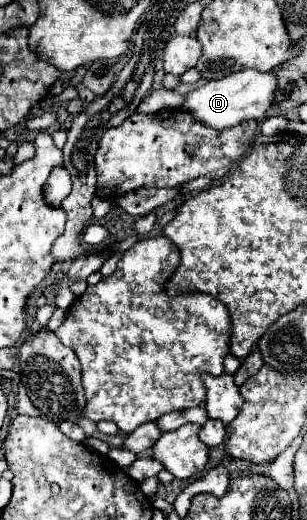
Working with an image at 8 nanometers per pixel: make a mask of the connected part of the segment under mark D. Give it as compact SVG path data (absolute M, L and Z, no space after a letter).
M248 68L220 80L210 80L208 84L188 92L184 96L184 102L180 104L180 110L192 114L194 120L200 120L200 124L208 128L228 130L248 120L262 120L272 104L274 90L276 90L276 76L272 72L258 72L254 68Z

